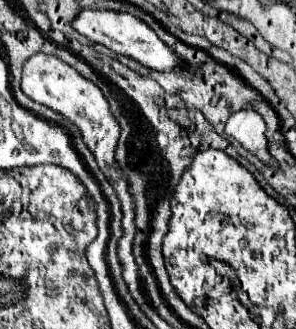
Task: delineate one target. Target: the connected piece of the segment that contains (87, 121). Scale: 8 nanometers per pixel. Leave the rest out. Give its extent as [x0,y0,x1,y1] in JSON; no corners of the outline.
[20,52,146,306]

